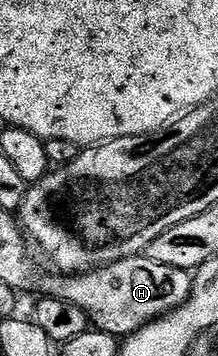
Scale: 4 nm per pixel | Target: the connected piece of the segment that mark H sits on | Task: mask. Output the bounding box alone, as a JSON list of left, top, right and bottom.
[41,257,192,337]

